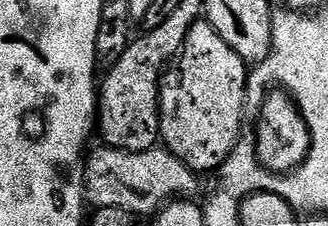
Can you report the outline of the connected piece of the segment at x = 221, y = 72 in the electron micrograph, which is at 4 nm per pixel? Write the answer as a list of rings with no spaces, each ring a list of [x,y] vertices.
[[[202,18],[191,26],[176,64],[177,68],[170,67],[161,78],[160,143],[194,172],[216,173],[241,133],[245,83],[249,81],[247,61],[239,58],[219,38],[219,30]]]

